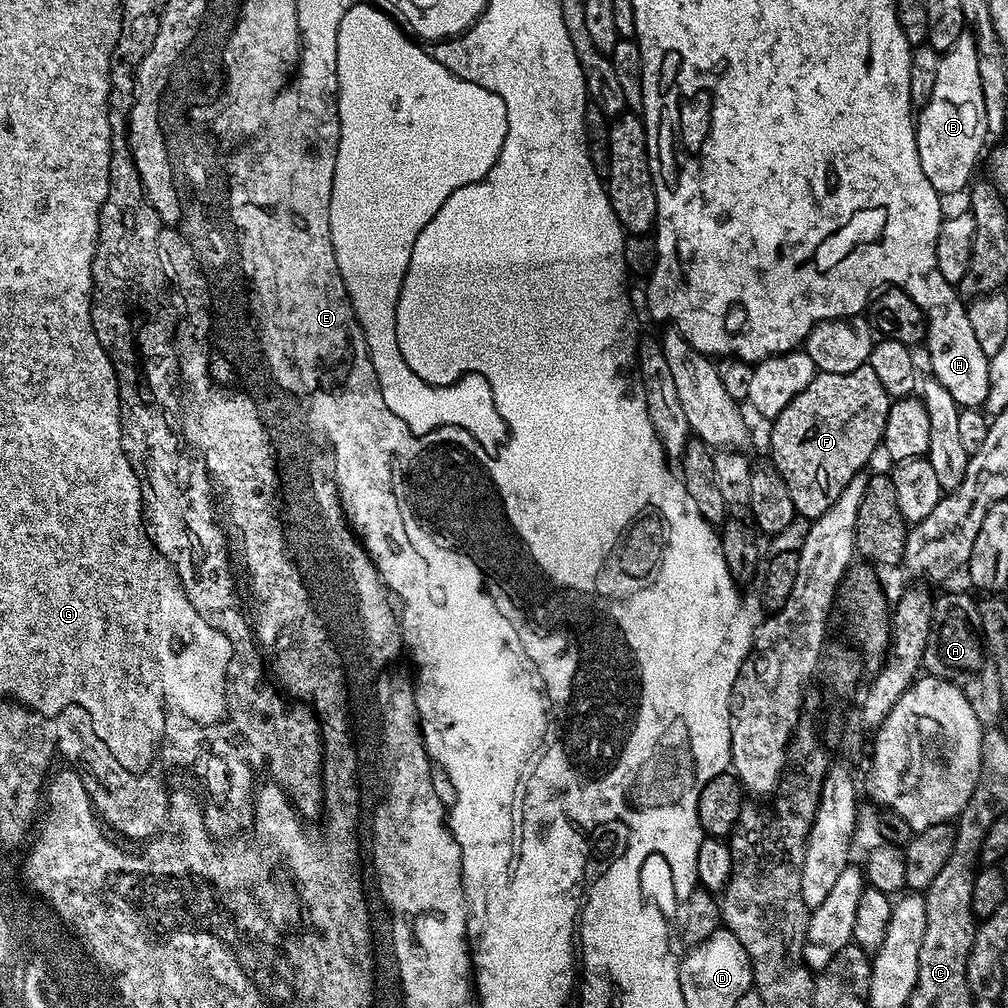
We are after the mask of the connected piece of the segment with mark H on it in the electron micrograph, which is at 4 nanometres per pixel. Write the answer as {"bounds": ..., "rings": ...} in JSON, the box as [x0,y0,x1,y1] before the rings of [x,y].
{"bounds":[924,291,990,408],"rings":[[[956,291],[948,300],[936,296],[924,308],[926,321],[926,339],[924,348],[928,350],[931,375],[949,390],[957,405],[963,408],[981,407],[990,388],[989,357],[984,355],[982,346],[975,340],[971,327],[967,305]]]}

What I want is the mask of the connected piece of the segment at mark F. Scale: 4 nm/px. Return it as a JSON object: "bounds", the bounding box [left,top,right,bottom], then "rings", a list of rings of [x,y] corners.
{"bounds":[771,363,890,520],"rings":[[[865,363],[849,373],[817,371],[809,385],[771,421],[771,463],[786,482],[786,490],[790,491],[791,502],[801,519],[813,520],[824,515],[848,483],[865,471],[876,447],[884,440],[889,407],[890,397],[882,390],[882,382],[878,382],[874,370]]]}

